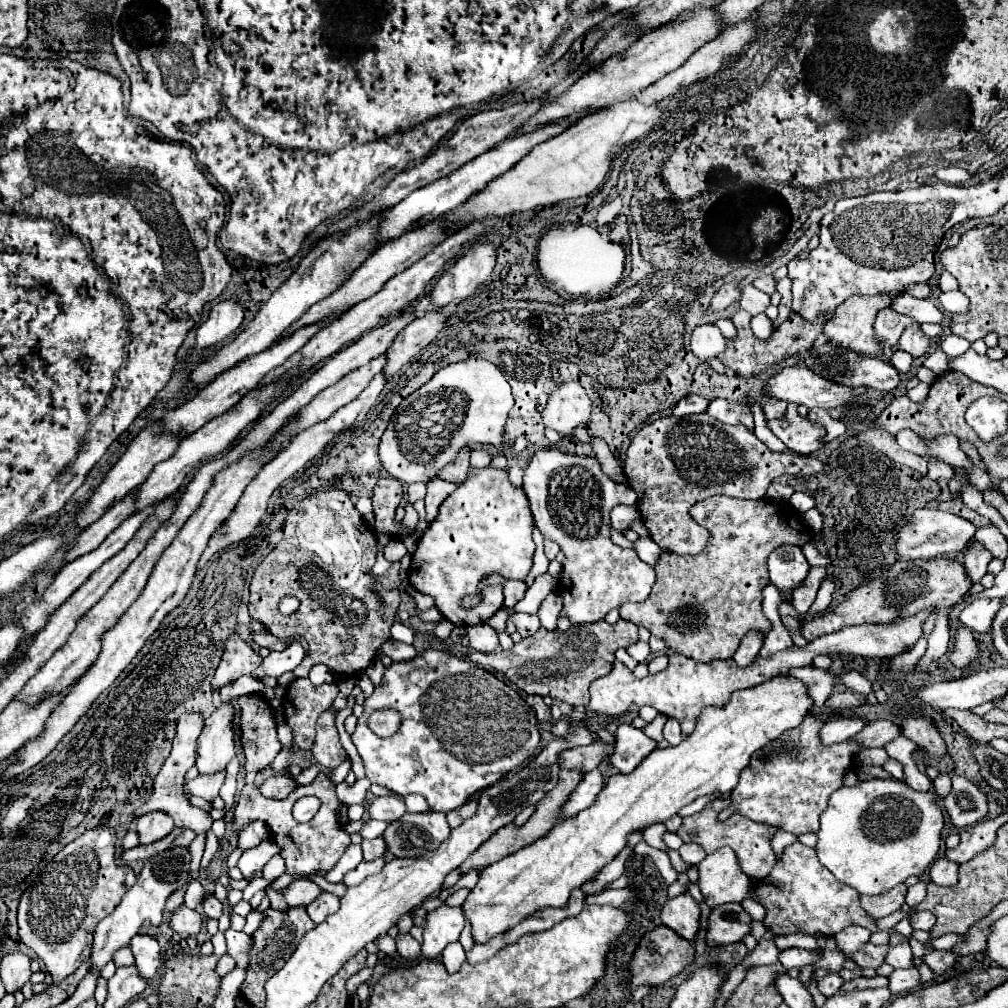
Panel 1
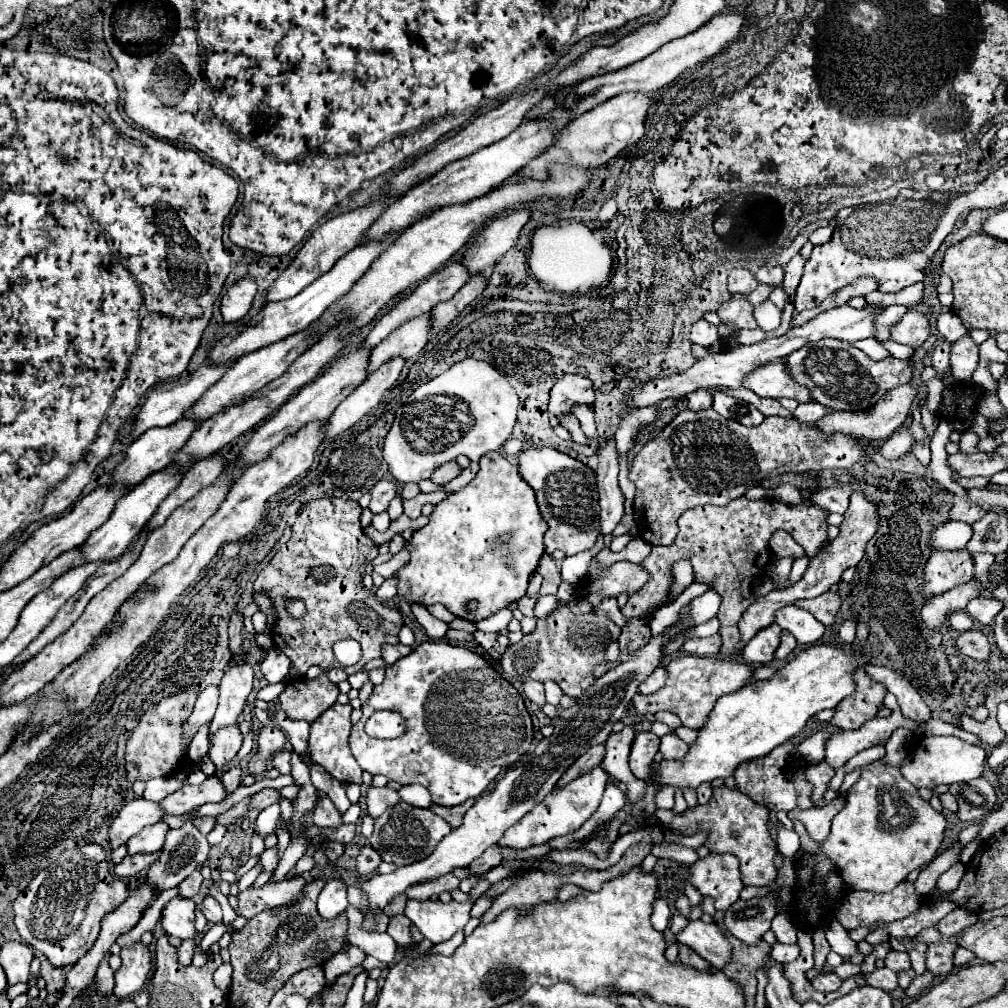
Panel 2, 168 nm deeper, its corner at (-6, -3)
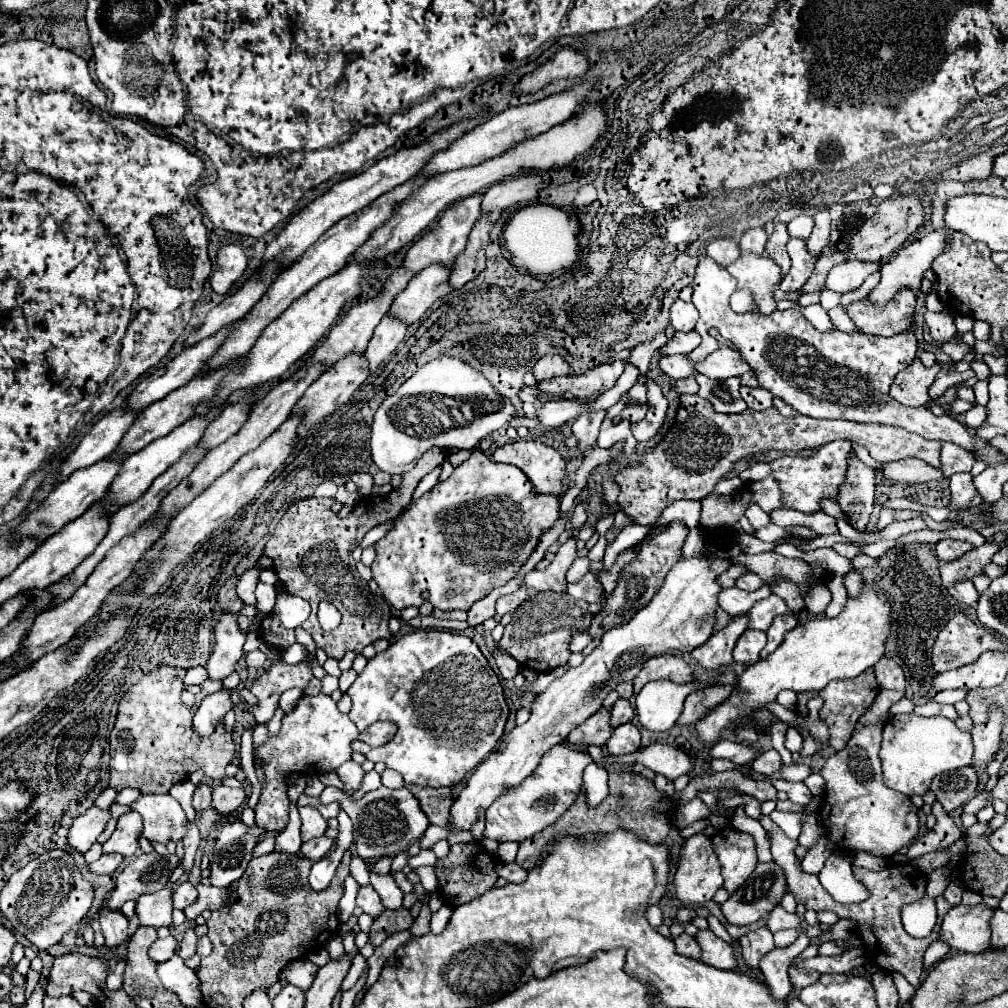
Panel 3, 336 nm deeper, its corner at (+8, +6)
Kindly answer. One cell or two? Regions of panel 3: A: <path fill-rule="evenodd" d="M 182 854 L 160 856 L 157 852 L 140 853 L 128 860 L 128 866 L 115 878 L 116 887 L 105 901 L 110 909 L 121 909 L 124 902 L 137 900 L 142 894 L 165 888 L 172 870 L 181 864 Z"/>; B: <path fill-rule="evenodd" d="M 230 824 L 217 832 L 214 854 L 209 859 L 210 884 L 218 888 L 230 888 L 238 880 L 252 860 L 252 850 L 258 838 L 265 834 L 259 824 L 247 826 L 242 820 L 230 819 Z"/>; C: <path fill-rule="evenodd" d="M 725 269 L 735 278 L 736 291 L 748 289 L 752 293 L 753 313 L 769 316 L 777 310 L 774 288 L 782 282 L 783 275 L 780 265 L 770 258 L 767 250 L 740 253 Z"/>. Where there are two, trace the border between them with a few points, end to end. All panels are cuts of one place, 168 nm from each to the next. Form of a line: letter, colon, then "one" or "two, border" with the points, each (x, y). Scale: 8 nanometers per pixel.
A: one
B: one
C: one

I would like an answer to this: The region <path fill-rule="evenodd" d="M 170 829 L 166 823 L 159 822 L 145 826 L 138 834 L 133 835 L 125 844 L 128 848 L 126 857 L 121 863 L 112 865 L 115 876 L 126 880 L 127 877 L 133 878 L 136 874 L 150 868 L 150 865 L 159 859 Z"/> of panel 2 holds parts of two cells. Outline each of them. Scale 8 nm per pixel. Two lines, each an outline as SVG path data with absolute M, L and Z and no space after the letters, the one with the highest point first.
M155 823L155 825L145 826L136 835L126 842L128 854L153 853L161 851L164 846L166 836L170 827L166 823Z
M155 851L153 853L140 853L135 855L127 854L121 863L112 865L115 876L126 880L127 877L133 878L136 874L139 874L143 870L150 868L150 865L154 861L158 860L161 851Z

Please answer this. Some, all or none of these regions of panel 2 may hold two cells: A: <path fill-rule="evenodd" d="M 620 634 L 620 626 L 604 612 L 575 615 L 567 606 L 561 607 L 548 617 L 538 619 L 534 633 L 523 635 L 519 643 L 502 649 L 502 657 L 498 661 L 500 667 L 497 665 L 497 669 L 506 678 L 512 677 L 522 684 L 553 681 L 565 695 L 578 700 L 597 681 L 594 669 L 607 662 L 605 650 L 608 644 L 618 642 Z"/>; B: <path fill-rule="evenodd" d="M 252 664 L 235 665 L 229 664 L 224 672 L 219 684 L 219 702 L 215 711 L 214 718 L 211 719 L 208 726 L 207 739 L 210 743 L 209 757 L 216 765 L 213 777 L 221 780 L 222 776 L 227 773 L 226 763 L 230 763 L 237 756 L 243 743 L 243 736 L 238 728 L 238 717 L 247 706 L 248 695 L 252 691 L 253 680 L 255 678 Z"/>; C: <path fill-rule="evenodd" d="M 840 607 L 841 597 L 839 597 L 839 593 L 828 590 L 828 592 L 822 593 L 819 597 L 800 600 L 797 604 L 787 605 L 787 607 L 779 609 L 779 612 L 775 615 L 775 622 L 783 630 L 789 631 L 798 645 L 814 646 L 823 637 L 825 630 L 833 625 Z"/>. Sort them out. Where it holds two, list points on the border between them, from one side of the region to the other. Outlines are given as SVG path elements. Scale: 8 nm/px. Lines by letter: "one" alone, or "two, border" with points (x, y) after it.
A: one
B: two, border (237, 724), (229, 724), (223, 727), (210, 743)
C: two, border (796, 606), (807, 610), (827, 627)

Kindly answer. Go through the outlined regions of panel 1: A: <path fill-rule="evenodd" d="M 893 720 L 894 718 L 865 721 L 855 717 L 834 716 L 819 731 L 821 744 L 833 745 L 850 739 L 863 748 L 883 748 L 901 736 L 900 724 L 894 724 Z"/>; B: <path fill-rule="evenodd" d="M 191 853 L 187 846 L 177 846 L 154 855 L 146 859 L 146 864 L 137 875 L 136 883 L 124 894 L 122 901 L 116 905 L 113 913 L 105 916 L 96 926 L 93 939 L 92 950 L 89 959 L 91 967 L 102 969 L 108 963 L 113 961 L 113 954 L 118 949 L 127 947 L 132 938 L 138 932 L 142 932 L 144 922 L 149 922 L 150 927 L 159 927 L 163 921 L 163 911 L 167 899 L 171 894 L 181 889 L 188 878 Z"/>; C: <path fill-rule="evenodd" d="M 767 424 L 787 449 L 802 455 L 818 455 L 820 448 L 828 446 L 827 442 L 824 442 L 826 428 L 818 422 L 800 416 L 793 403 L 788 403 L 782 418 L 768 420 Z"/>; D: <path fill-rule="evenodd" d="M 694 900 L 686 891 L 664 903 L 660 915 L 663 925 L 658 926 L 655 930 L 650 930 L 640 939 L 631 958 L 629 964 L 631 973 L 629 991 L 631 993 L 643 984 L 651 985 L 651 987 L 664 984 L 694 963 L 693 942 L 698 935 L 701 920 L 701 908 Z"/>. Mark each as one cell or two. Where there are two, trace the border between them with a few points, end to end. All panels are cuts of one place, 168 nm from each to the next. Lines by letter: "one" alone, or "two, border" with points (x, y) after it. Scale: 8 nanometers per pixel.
A: two, border (867, 721), (861, 729), (848, 738)
B: one
C: one
D: two, border (662, 925), (670, 927), (681, 937), (692, 943)

